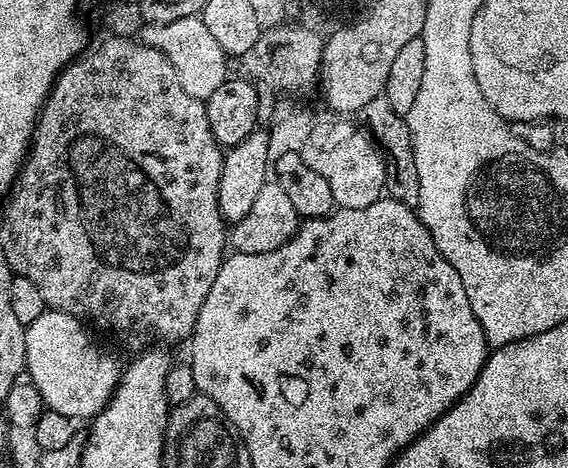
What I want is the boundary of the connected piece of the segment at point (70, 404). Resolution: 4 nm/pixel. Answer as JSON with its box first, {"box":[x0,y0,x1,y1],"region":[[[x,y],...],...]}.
{"box":[25,309,123,421],"region":[[[46,309],[42,315],[35,317],[35,321],[31,321],[25,329],[25,370],[29,372],[31,381],[35,381],[35,386],[38,387],[46,408],[55,413],[63,414],[64,417],[74,421],[81,421],[81,419],[85,419],[85,421],[92,420],[94,415],[100,413],[102,409],[109,404],[109,398],[113,396],[113,390],[117,388],[117,383],[121,380],[121,373],[123,370],[122,364],[117,364],[116,357],[113,356],[111,352],[104,351],[104,349],[89,336],[88,330],[90,331],[90,328],[74,315],[68,315],[62,311],[54,311],[52,309]]]}

